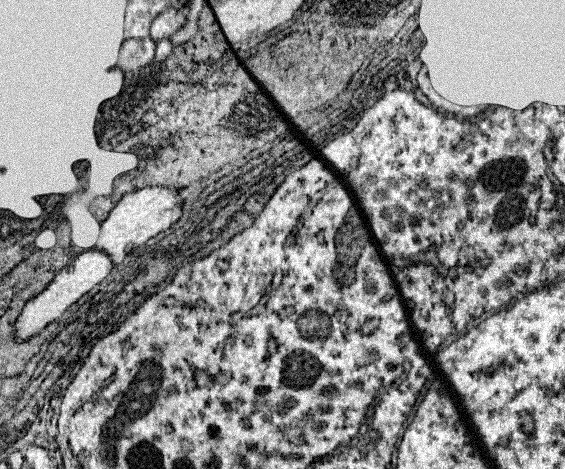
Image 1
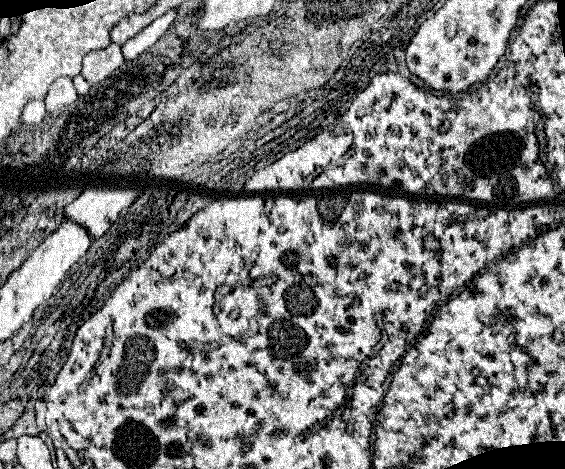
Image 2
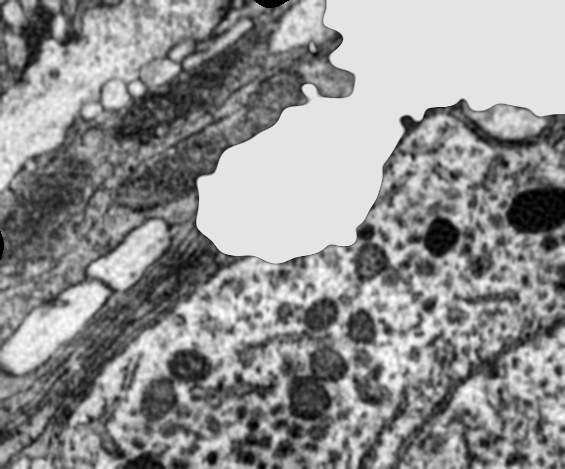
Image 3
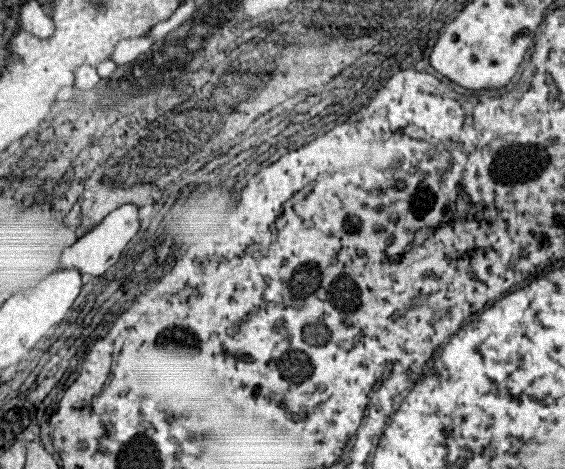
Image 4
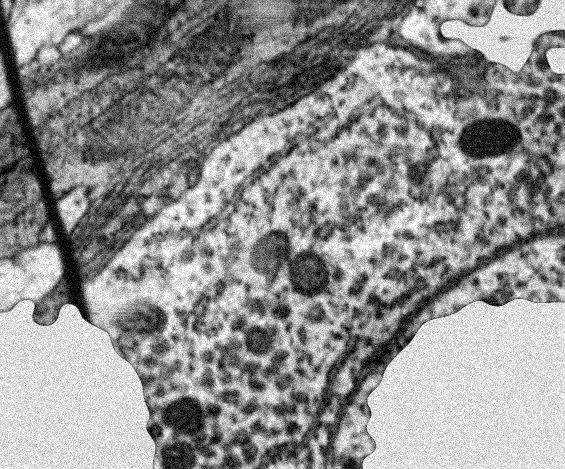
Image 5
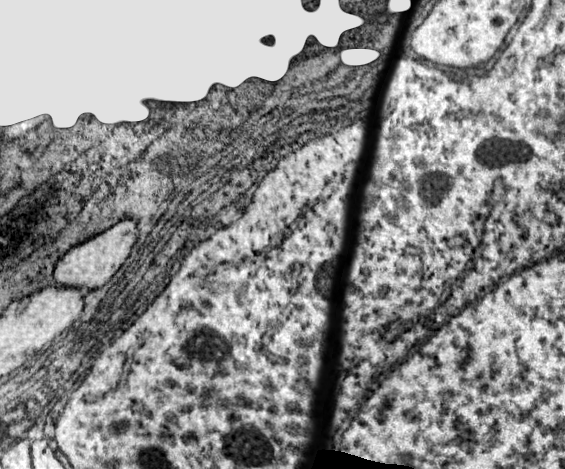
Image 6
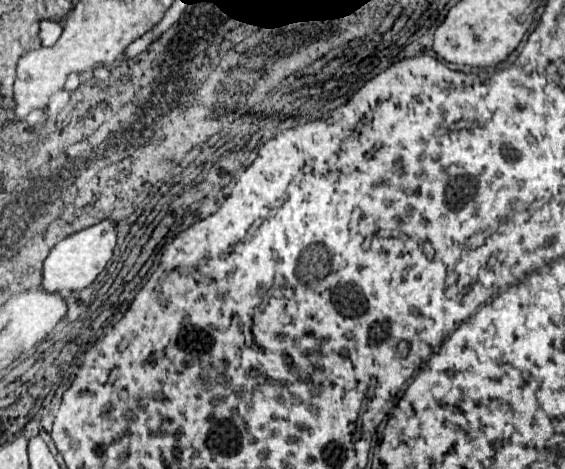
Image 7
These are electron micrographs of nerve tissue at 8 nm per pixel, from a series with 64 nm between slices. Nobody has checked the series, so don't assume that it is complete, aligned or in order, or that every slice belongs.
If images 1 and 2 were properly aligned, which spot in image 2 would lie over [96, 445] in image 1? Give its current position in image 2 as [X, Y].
[87, 433]

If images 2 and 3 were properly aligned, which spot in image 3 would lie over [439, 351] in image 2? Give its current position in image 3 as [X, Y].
[456, 429]

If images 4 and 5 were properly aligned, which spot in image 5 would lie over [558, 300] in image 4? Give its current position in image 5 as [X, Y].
[528, 276]

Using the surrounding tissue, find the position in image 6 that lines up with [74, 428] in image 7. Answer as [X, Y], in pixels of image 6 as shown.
[80, 430]

